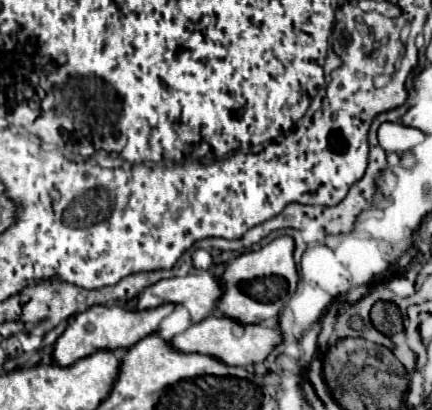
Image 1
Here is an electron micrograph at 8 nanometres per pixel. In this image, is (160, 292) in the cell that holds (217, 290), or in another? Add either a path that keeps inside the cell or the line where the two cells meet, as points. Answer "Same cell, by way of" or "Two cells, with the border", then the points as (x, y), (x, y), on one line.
Same cell, by way of (189, 290)

